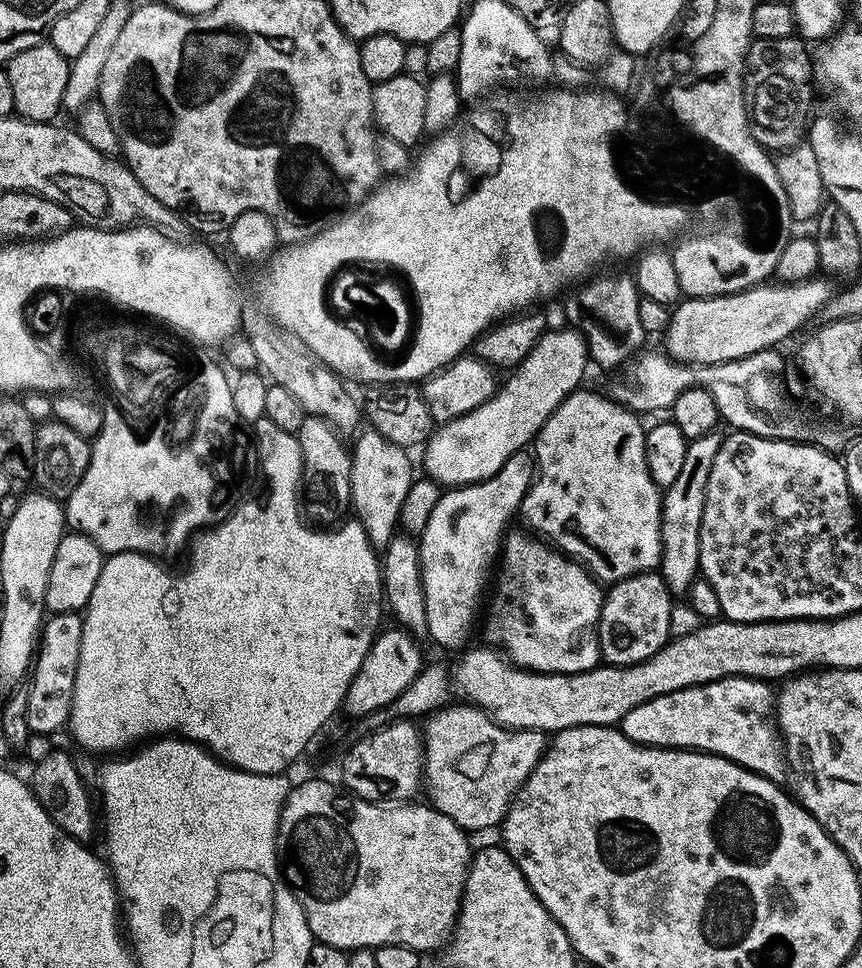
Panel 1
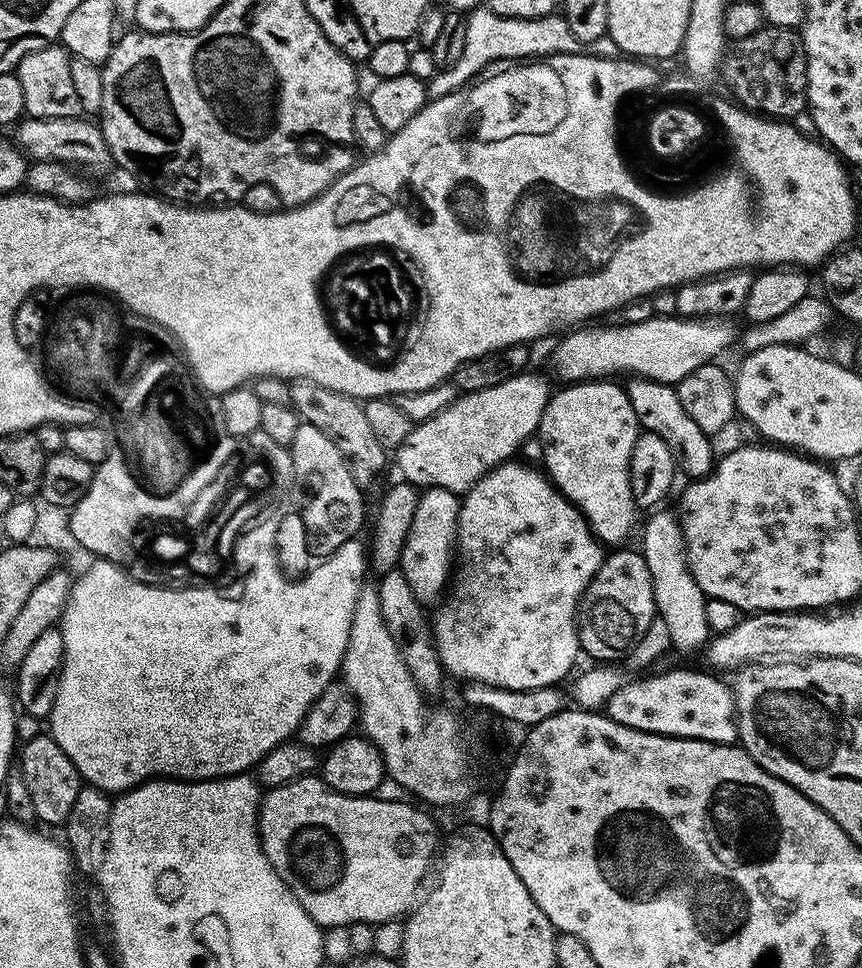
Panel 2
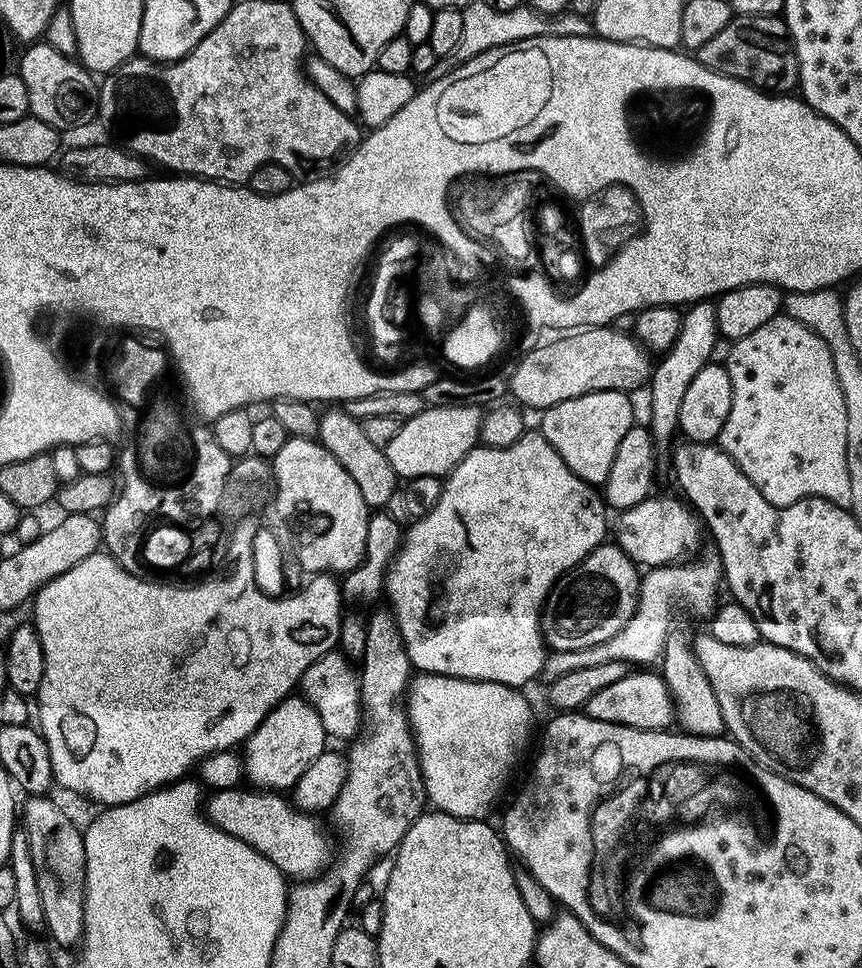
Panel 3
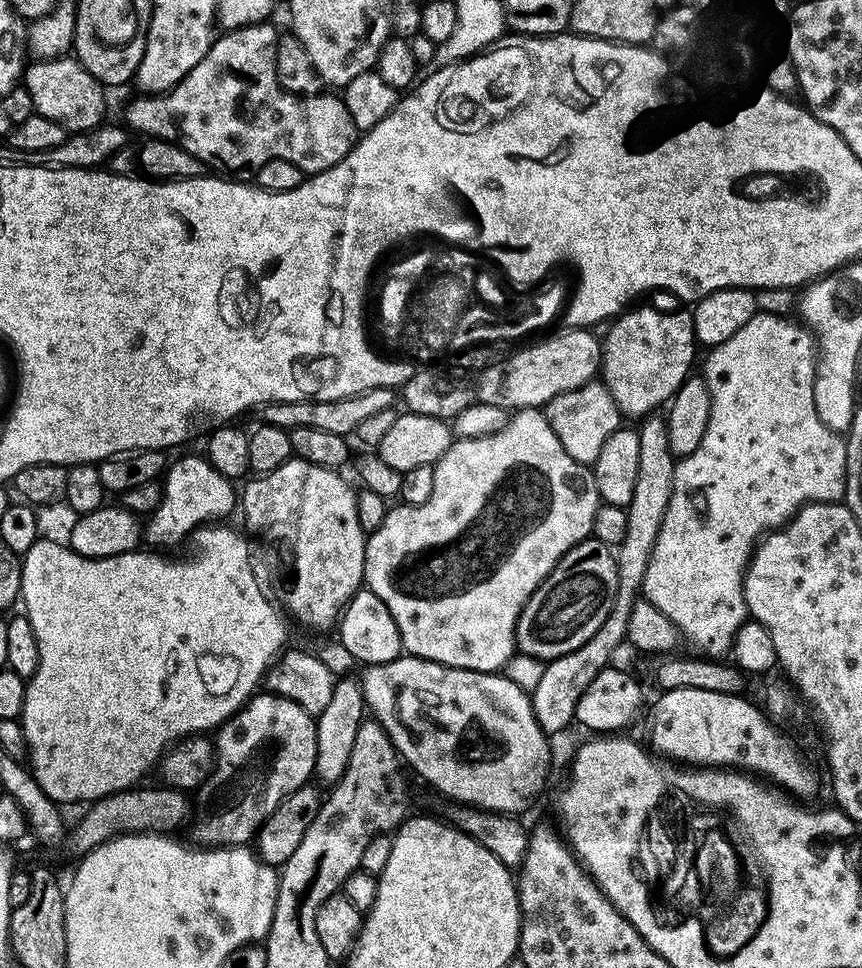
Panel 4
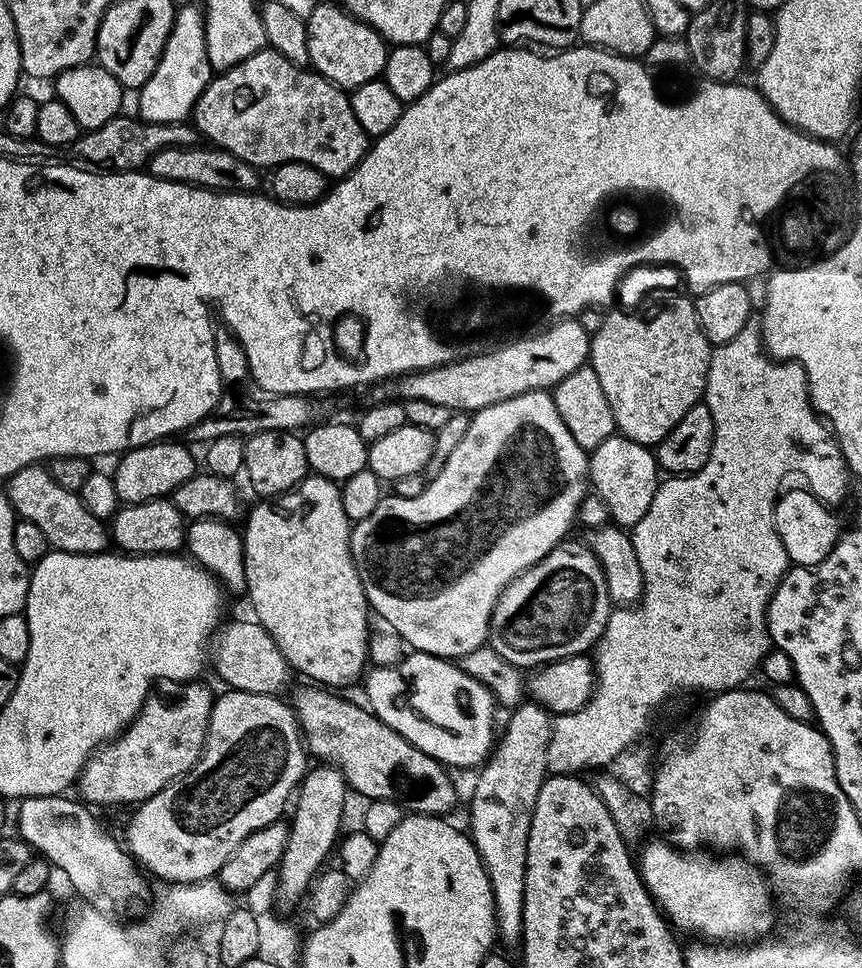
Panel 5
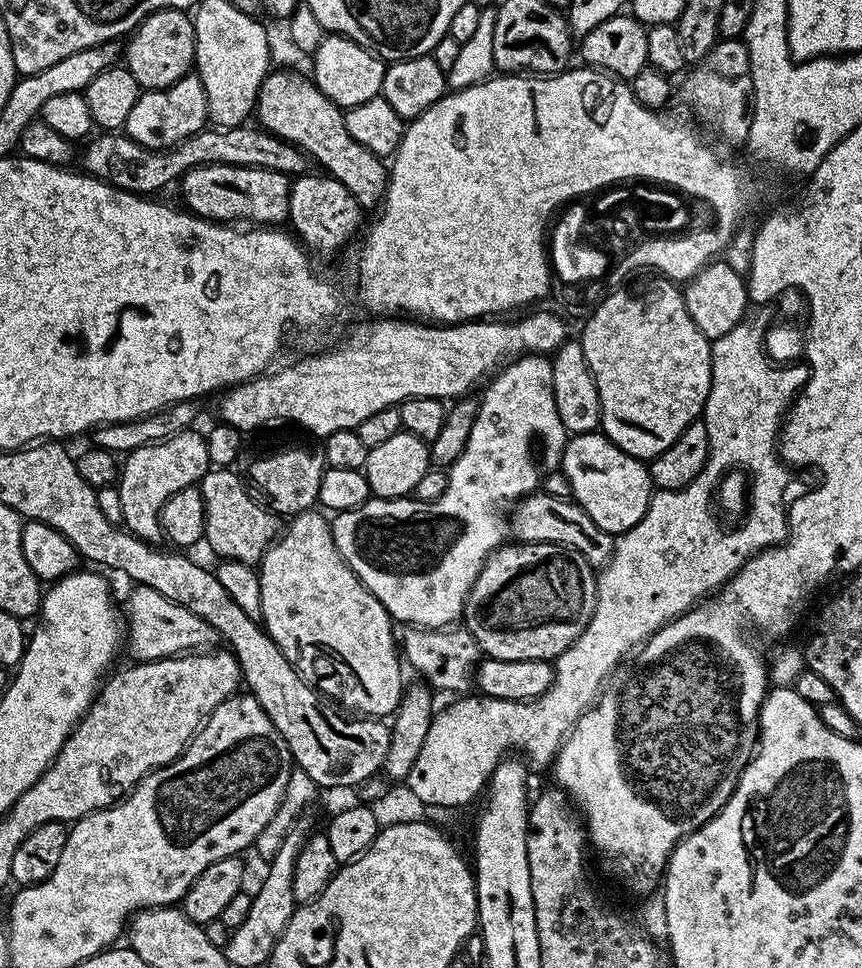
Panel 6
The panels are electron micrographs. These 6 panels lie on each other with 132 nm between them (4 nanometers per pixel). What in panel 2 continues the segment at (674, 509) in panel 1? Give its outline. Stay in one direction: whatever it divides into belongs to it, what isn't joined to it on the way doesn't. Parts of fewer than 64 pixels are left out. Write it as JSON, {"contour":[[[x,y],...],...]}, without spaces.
{"contour":[[[656,510],[644,524],[644,548],[642,555],[646,566],[650,570],[650,578],[654,586],[654,602],[656,603],[657,617],[662,621],[663,631],[667,639],[672,639],[672,644],[680,652],[688,652],[691,648],[703,649],[710,639],[708,623],[706,622],[706,602],[709,597],[704,595],[694,574],[688,568],[688,558],[684,550],[684,531],[680,525],[680,517],[675,511],[660,512]]]}

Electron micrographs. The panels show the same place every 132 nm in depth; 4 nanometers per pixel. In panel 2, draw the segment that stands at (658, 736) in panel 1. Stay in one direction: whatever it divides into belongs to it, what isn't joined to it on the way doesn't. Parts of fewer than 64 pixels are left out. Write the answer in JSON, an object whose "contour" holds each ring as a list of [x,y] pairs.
{"contour":[[[680,668],[677,672],[664,672],[661,676],[652,676],[649,680],[640,680],[637,684],[629,683],[620,689],[606,705],[606,714],[622,726],[642,730],[659,736],[677,736],[683,740],[705,740],[715,744],[736,744],[736,700],[731,687],[724,684],[711,671],[695,672],[692,668]]]}

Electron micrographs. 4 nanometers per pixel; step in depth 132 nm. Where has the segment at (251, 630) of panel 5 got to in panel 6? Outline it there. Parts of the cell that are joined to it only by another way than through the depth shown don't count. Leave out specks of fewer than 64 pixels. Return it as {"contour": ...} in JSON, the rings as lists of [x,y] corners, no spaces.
{"contour":[[[136,584],[128,596],[128,616],[126,612],[126,628],[132,631],[132,648],[141,661],[161,660],[167,656],[191,654],[204,650],[214,639],[212,627],[198,614],[190,614],[186,606],[178,606],[170,602],[158,590],[145,584]]]}

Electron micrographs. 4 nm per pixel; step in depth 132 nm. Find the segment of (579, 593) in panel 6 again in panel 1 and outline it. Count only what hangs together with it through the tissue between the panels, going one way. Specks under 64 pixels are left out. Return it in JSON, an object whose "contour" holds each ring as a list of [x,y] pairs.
{"contour":[[[649,570],[618,580],[605,591],[598,631],[600,654],[609,665],[637,664],[654,655],[670,639],[673,595],[659,571]]]}

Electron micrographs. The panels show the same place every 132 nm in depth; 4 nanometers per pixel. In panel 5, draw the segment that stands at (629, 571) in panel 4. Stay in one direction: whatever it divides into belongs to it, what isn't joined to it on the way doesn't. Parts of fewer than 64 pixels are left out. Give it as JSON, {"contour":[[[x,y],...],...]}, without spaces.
{"contour":[[[524,702],[511,709],[508,725],[504,728],[504,737],[491,750],[491,755],[479,769],[480,777],[472,788],[472,843],[484,863],[486,874],[490,878],[492,897],[496,907],[496,931],[501,941],[512,944],[524,934],[524,887],[526,886],[526,846],[530,838],[530,822],[534,818],[534,806],[538,802],[538,790],[542,790],[549,775],[548,751],[552,741],[553,717],[547,708],[535,702]]]}

